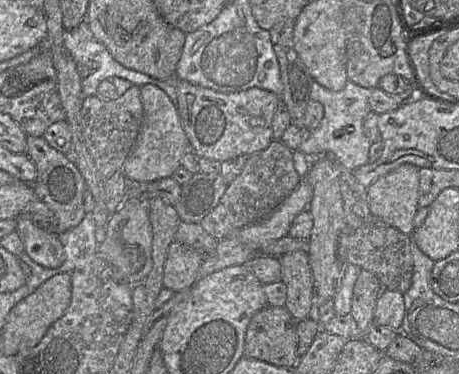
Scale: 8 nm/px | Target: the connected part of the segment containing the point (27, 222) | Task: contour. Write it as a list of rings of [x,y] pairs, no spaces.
[[[17,217],[16,232],[23,243],[24,252],[39,265],[58,268],[65,261],[65,252],[59,235],[43,228],[26,217]]]

